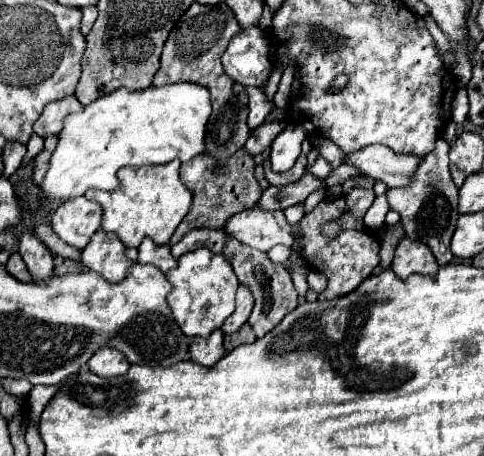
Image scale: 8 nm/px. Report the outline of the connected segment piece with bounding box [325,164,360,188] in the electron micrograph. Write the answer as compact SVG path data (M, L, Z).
M342 164L332 170L331 174L325 179L326 186L329 188L334 185L342 185L350 177L359 174L360 172L357 168L349 166L348 164Z

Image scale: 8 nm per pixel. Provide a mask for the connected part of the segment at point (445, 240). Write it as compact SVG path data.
M443 138L437 140L437 146L433 152L429 152L427 156L421 158L421 162L407 186L387 188L387 192L385 192L389 208L401 214L401 224L403 224L405 236L409 236L411 240L425 242L433 250L439 266L449 264L453 258L453 254L449 250L449 242L451 242L451 236L453 236L457 220L459 220L457 194L459 194L459 188L453 184L451 174L449 174L449 144Z

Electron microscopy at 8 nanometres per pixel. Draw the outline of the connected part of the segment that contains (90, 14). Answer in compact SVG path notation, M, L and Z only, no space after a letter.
M85 6L85 8L81 8L81 12L83 12L83 20L81 20L81 34L89 34L89 30L91 30L91 26L93 26L93 22L95 22L95 18L97 18L97 8L95 6Z

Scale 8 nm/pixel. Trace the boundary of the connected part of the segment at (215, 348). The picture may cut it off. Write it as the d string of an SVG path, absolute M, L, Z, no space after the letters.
M213 330L213 334L209 334L207 338L193 338L191 346L191 360L195 360L197 364L203 366L213 366L217 360L221 360L227 352L223 348L223 332L221 330Z

